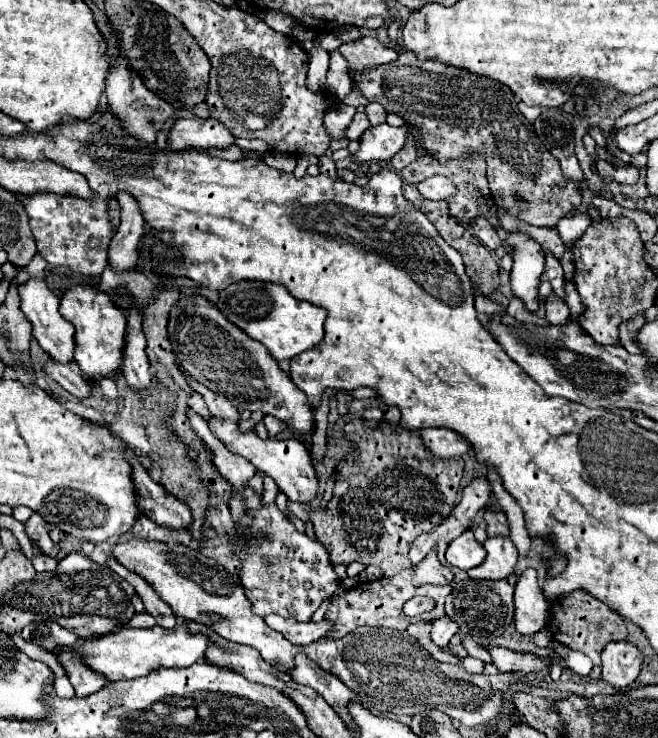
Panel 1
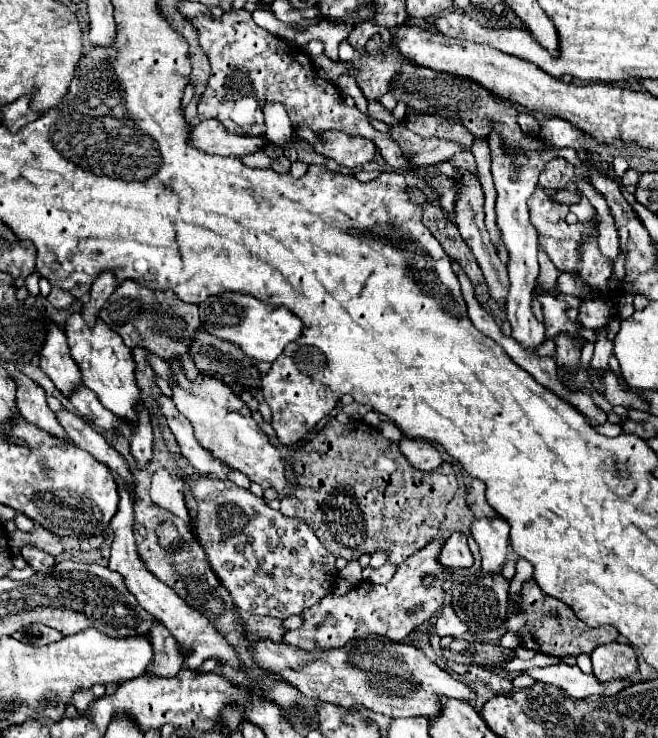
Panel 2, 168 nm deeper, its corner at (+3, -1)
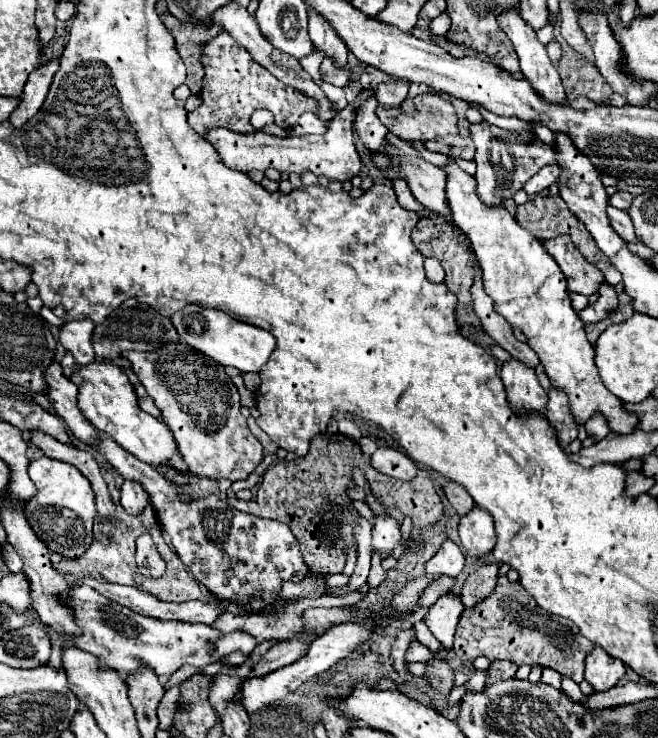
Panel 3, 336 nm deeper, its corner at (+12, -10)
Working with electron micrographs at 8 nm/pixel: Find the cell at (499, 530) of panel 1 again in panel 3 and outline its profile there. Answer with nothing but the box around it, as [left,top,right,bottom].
[444,482,474,516]

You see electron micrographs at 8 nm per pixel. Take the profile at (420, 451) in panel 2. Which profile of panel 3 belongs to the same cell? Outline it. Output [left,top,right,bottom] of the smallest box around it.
[370,448,418,480]

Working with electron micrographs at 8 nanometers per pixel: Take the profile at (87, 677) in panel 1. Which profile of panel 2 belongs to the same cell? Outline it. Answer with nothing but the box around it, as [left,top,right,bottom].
[73,685,105,713]

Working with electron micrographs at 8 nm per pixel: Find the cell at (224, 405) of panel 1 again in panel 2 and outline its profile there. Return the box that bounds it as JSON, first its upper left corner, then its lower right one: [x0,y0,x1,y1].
[101,281,199,381]

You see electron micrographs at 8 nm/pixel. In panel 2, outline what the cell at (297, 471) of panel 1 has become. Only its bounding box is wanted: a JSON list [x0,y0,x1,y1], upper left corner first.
[171,359,291,493]

